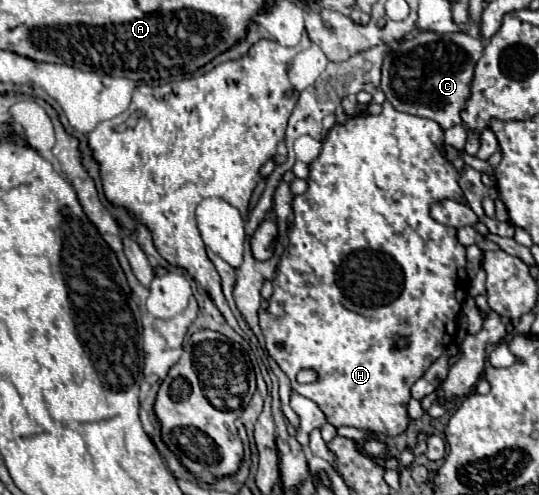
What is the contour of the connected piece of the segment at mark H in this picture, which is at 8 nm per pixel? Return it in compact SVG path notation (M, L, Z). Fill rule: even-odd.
M390 102L382 104L382 112L372 116L372 114L360 114L354 116L342 124L334 124L330 134L322 142L322 150L318 158L308 164L308 178L306 178L306 192L298 194L292 198L292 228L288 236L288 248L278 264L276 278L272 280L274 284L274 294L270 298L270 306L267 309L259 310L259 325L268 344L268 354L276 360L276 364L282 368L282 372L290 378L292 390L310 398L312 402L318 404L318 408L324 412L326 420L334 424L336 428L340 426L354 426L354 428L364 428L372 430L378 436L398 436L408 428L408 400L410 400L410 388L412 384L436 362L446 346L456 340L458 332L458 312L462 308L462 302L466 298L466 288L468 288L468 274L466 274L466 248L458 242L456 238L456 228L446 226L436 222L430 216L430 208L442 200L458 200L466 202L464 194L458 186L460 174L444 158L444 130L428 118L404 114L392 108ZM276 342L284 342L284 348L276 348ZM300 370L314 370L316 380L310 384L298 384L296 374Z

